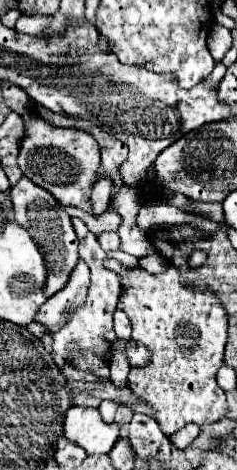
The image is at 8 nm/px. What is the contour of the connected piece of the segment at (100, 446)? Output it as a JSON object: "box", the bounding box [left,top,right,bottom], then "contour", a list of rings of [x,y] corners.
{"box":[64,406,120,454],"contour":[[[72,406],[64,418],[64,436],[88,454],[108,454],[120,436],[120,424],[104,422],[98,408]]]}

